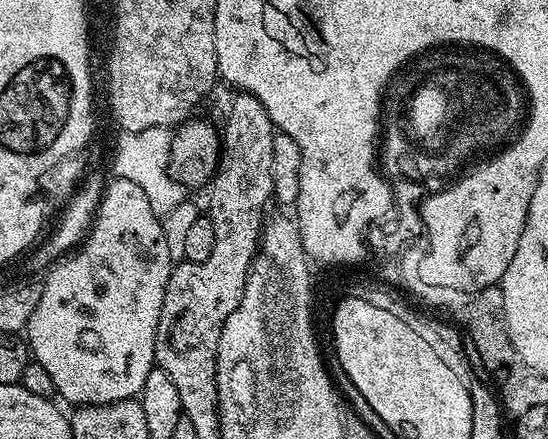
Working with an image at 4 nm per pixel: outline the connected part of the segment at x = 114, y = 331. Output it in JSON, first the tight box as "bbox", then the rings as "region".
{"bbox":[26,177,174,407],"region":[[[121,177],[109,180],[105,184],[104,196],[100,199],[100,206],[96,208],[96,215],[92,219],[86,240],[71,255],[55,262],[49,268],[52,270],[49,271],[48,278],[43,278],[38,307],[34,307],[34,315],[30,315],[26,326],[26,334],[28,333],[26,344],[31,356],[42,367],[46,367],[50,379],[54,379],[55,396],[61,402],[69,401],[72,407],[95,407],[139,398],[142,387],[146,383],[146,375],[150,375],[156,360],[154,343],[158,331],[158,315],[162,311],[162,299],[166,295],[166,283],[170,279],[174,264],[172,249],[168,246],[167,235],[164,234],[164,224],[165,222],[157,217],[154,207],[150,207],[150,199],[146,199],[146,195],[142,191],[142,187],[138,187],[138,183],[130,183],[130,179],[122,179]]]}

